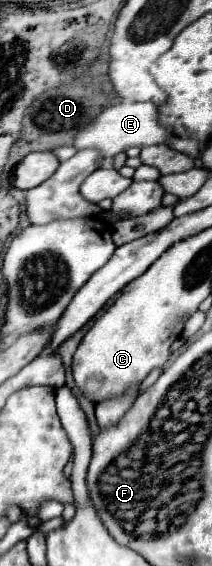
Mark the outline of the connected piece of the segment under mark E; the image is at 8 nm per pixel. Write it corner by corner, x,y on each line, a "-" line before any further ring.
120,103
104,109
88,127
80,129
74,139
76,149
100,149
102,155
114,157
120,151
128,151
130,147
148,147
148,145
166,145
166,141
174,137
174,133
158,121
158,105
154,103

